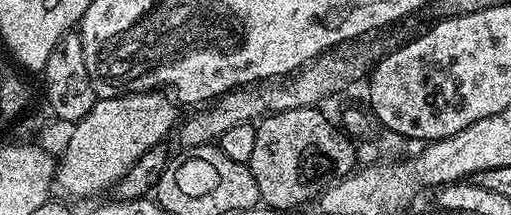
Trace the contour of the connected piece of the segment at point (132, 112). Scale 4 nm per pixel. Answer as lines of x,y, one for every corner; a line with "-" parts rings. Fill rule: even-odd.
156,89
118,95
112,99
96,98
89,113
70,128
71,136
67,139
63,159
61,155
55,168
54,186
75,199
95,195
106,187
107,190
114,188
144,153
160,146
170,131
172,134
177,123
176,104
163,95
166,94

